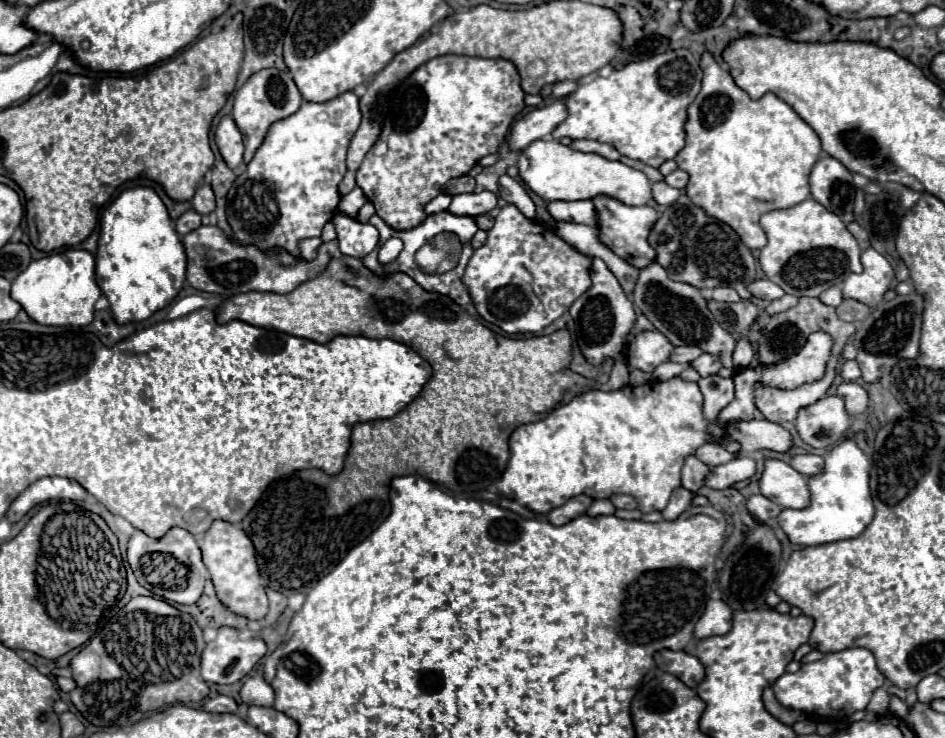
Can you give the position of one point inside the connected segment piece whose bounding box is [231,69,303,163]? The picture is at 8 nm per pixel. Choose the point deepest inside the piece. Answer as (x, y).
(269, 95)

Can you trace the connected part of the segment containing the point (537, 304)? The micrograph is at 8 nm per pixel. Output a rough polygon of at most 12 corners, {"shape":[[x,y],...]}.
{"shape":[[499,209],[463,281],[485,321],[539,333],[591,259]]}

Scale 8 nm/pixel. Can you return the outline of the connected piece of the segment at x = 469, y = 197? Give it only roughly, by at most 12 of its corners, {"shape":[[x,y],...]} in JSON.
{"shape":[[491,191],[455,195],[449,211],[479,217],[497,207]]}

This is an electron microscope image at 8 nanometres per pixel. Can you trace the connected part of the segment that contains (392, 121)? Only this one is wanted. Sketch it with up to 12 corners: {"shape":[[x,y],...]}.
{"shape":[[443,55],[357,171],[393,229],[497,153],[525,109],[511,61]]}

